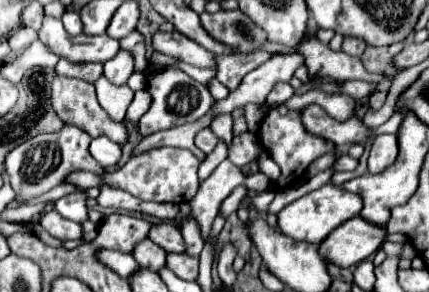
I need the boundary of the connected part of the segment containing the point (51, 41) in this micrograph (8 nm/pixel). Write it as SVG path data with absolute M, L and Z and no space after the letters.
M44 16L38 38L46 42L58 56L70 58L72 62L106 62L108 58L114 58L114 54L120 50L118 40L110 38L108 34L70 36L64 30L62 20L50 16Z

